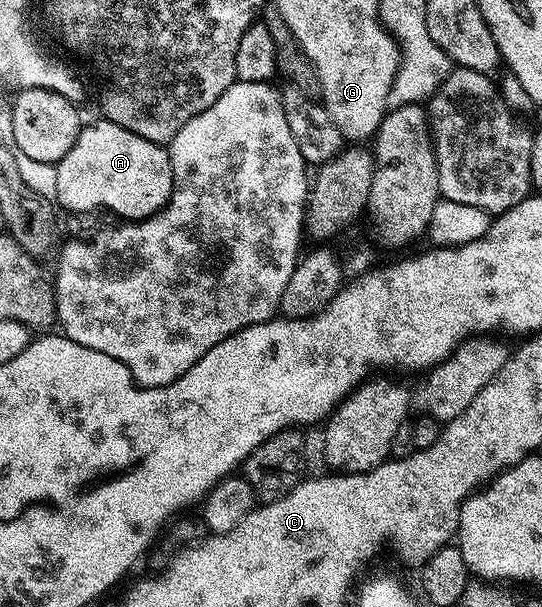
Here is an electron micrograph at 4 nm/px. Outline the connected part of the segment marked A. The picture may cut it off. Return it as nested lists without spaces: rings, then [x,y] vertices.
[[[96,120],[93,126],[85,125],[81,129],[80,134],[76,137],[74,148],[70,148],[70,152],[66,152],[66,156],[61,162],[55,163],[56,175],[58,176],[58,184],[56,185],[55,201],[61,206],[64,205],[68,210],[96,210],[101,206],[104,210],[113,210],[120,220],[143,220],[150,217],[151,214],[157,214],[160,209],[170,200],[172,195],[172,161],[168,158],[167,149],[159,142],[151,142],[142,136],[138,136],[134,132],[130,132],[126,128],[122,128],[113,122]]]

